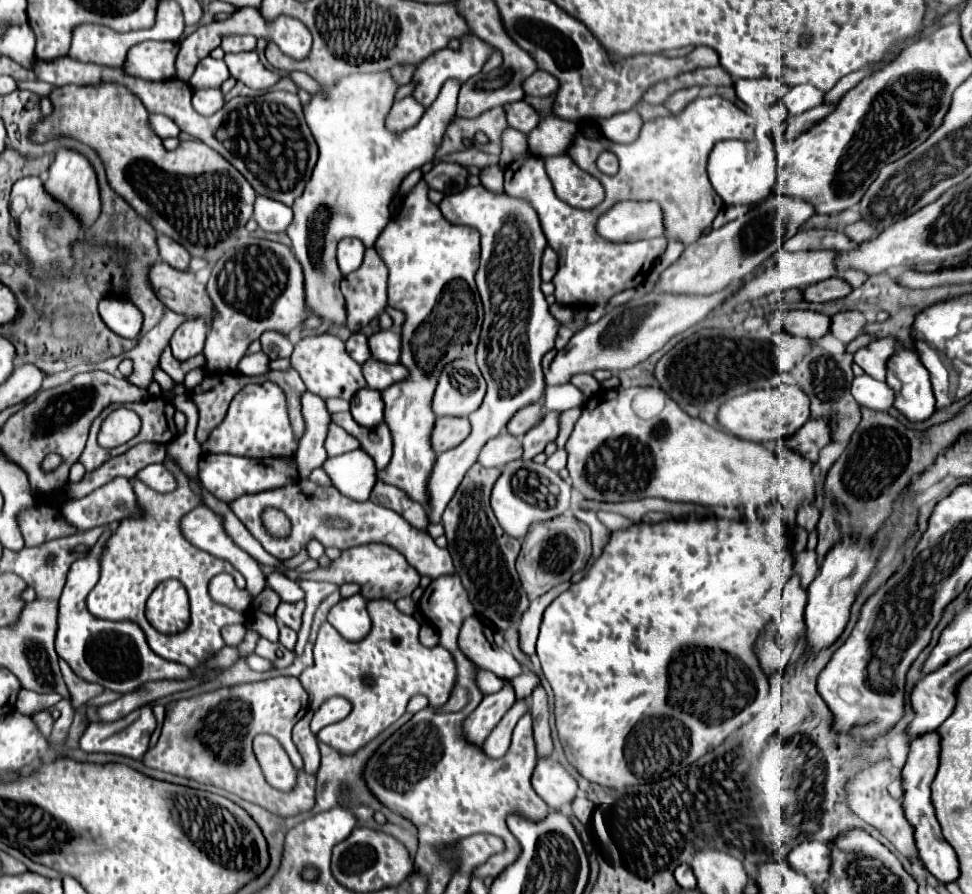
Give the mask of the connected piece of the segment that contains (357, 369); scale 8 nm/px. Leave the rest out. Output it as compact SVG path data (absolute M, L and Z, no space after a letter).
M318 337L300 339L294 345L294 353L290 361L292 361L292 367L302 375L306 389L320 395L322 399L342 397L350 401L358 389L366 387L362 367L348 353L324 353L324 339L318 339Z

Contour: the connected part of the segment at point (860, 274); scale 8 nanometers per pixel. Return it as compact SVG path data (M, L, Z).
M846 271L844 275L840 275L840 279L850 283L850 287L860 287L868 279L868 275L864 275L864 271Z

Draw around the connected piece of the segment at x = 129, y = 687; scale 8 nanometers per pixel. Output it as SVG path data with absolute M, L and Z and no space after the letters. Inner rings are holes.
M106 533L86 557L76 559L68 571L68 581L60 597L60 613L58 613L58 633L56 633L58 655L84 681L98 683L104 689L114 689L121 694L138 689L146 681L188 679L190 677L188 667L180 667L178 663L168 663L168 659L160 659L158 655L152 655L152 649L148 647L144 639L144 631L140 631L140 627L128 621L96 619L88 611L84 599L88 597L88 591L98 583L98 569L100 569L98 559L108 535L110 533Z

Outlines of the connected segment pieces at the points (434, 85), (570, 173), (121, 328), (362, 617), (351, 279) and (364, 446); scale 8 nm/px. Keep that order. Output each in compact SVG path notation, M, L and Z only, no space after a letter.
M466 35L460 39L460 49L454 51L450 47L446 49L440 49L432 55L428 55L428 59L424 59L416 71L414 71L414 77L412 77L412 83L414 83L414 91L412 91L412 97L424 105L424 107L430 107L432 101L438 97L440 93L440 87L444 85L446 79L458 79L460 83L464 83L466 79L470 79L472 75L480 73L482 65L488 61L488 57L493 53L494 47L484 43L482 39L474 37L474 35Z
M568 155L544 157L544 165L554 183L554 191L562 201L568 201L578 209L590 209L604 201L602 183L576 167Z
M104 297L98 305L100 317L108 329L126 339L136 339L142 327L140 309L126 297Z
M358 593L342 599L328 613L328 623L348 641L360 641L370 633L370 617L366 611L366 599Z
M366 249L364 263L340 281L344 305L370 307L370 313L382 313L388 305L386 297L388 269L374 249Z
M348 411L346 413L334 413L332 421L336 425L344 427L352 437L356 437L360 441L360 449L366 451L374 459L376 469L384 469L390 463L392 437L390 437L390 431L384 423L380 423L380 427L374 427L374 429L360 427Z

